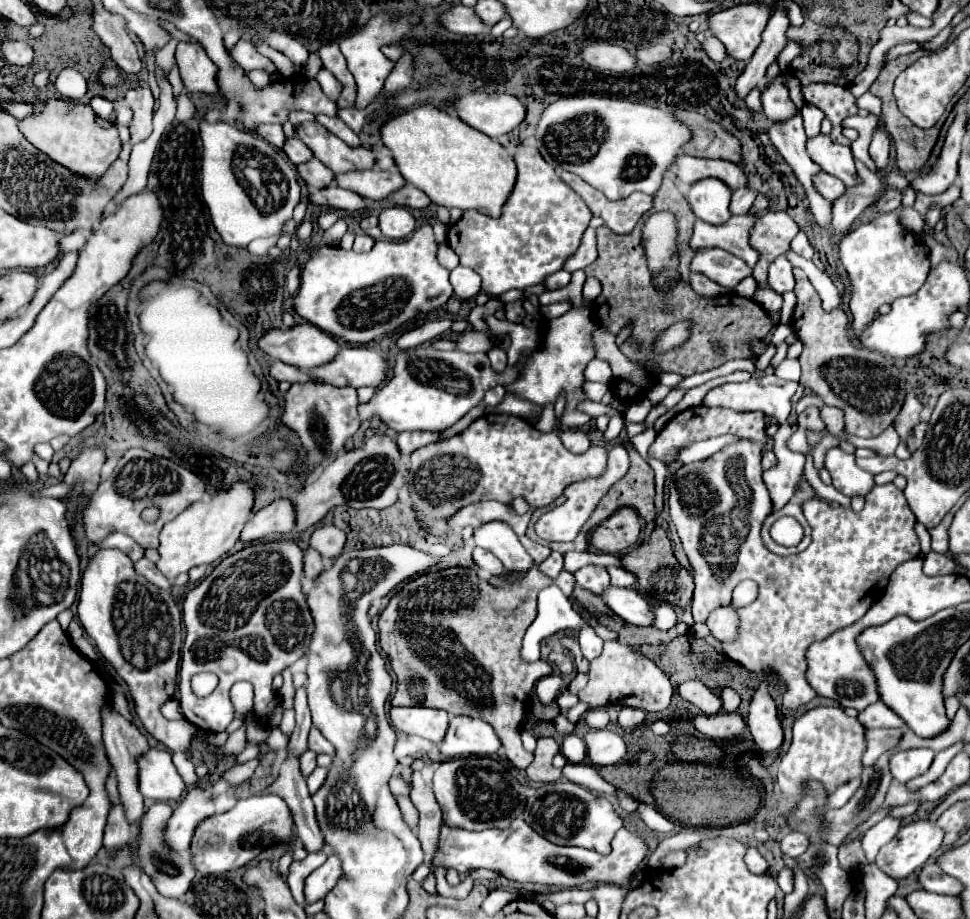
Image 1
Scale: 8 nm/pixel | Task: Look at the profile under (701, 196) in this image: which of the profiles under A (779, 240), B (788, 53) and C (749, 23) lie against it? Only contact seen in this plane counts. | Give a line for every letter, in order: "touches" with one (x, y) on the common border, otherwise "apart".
A: apart
B: apart
C: apart

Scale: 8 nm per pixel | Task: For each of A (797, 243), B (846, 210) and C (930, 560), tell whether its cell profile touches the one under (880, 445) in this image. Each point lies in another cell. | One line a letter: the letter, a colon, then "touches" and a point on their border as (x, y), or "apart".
A: apart
B: apart
C: apart

